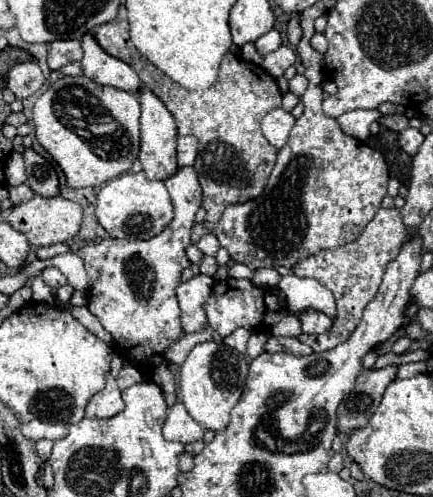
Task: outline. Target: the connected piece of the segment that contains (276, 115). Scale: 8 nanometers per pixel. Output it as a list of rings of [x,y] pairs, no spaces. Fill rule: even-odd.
[[[275,108],[263,118],[261,132],[269,140],[269,144],[273,144],[277,150],[281,150],[287,144],[293,124],[295,124],[295,120],[289,112],[285,112],[283,108]]]

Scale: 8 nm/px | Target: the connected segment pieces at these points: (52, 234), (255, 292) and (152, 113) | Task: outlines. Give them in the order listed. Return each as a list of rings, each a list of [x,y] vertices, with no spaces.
[[[35,196],[35,198],[31,198],[31,200],[25,202],[25,204],[13,206],[13,208],[7,212],[7,222],[9,222],[15,230],[23,232],[33,248],[41,248],[41,246],[51,246],[51,244],[57,244],[57,242],[67,242],[67,240],[71,240],[71,238],[79,232],[81,216],[83,216],[83,208],[81,208],[77,202],[65,200],[65,198],[61,198],[61,196],[55,196],[55,198]]]
[[[235,278],[223,280],[213,288],[213,292],[205,304],[205,310],[207,310],[207,320],[209,320],[211,328],[215,328],[221,336],[229,336],[239,326],[249,328],[249,330],[271,328],[275,322],[279,322],[287,314],[275,294],[265,292],[263,288],[257,288],[249,280],[235,280]]]
[[[149,90],[139,92],[141,100],[141,152],[139,162],[143,164],[143,172],[149,180],[165,180],[165,176],[173,176],[177,172],[175,162],[175,144],[177,144],[177,126],[171,112],[163,106],[163,102]]]

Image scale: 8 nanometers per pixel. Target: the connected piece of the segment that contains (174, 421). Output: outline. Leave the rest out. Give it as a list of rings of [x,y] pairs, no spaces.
[[[175,402],[169,408],[169,416],[163,426],[163,436],[167,440],[189,444],[189,442],[201,440],[203,434],[205,434],[205,428],[189,416],[189,412],[185,410],[185,406],[181,402]]]

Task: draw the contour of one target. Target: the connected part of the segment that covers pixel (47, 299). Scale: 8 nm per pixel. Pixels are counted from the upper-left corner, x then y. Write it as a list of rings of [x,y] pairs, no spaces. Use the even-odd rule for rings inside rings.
[[[41,276],[35,278],[33,282],[33,300],[35,302],[45,302],[45,304],[53,304],[53,290],[49,286],[45,286],[45,282],[41,280]]]

